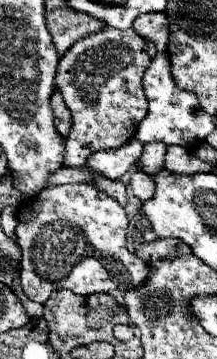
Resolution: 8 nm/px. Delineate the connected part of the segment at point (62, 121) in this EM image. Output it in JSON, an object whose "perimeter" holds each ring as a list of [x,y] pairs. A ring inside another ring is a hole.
{"perimeter":[[[57,90],[53,94],[53,98],[51,98],[51,106],[53,106],[53,112],[55,112],[55,126],[57,126],[59,134],[63,138],[67,138],[67,134],[71,130],[71,124],[73,124],[73,118],[71,118],[71,112],[65,106],[65,102],[63,102],[63,98],[61,98],[61,94]]]}

